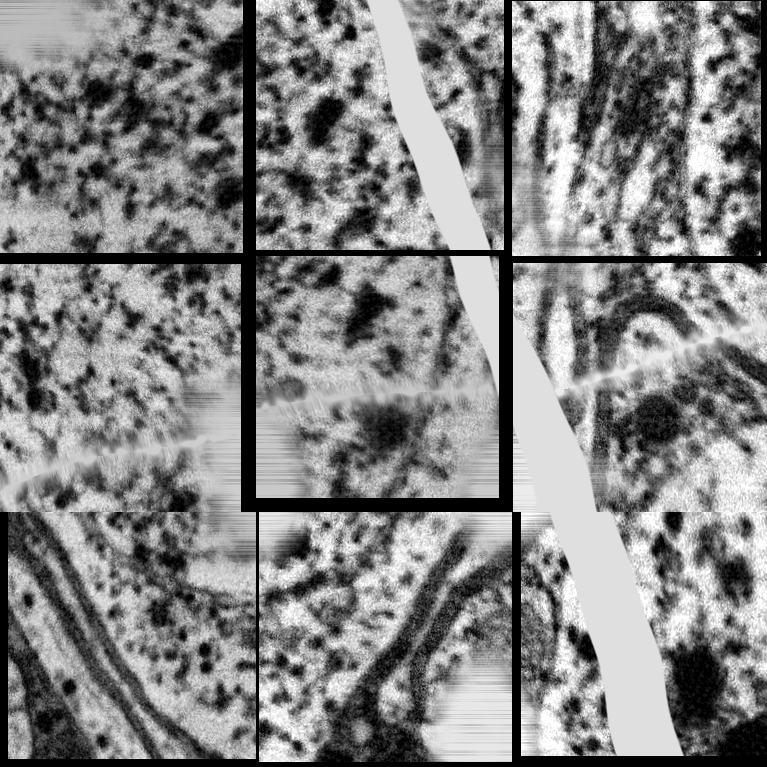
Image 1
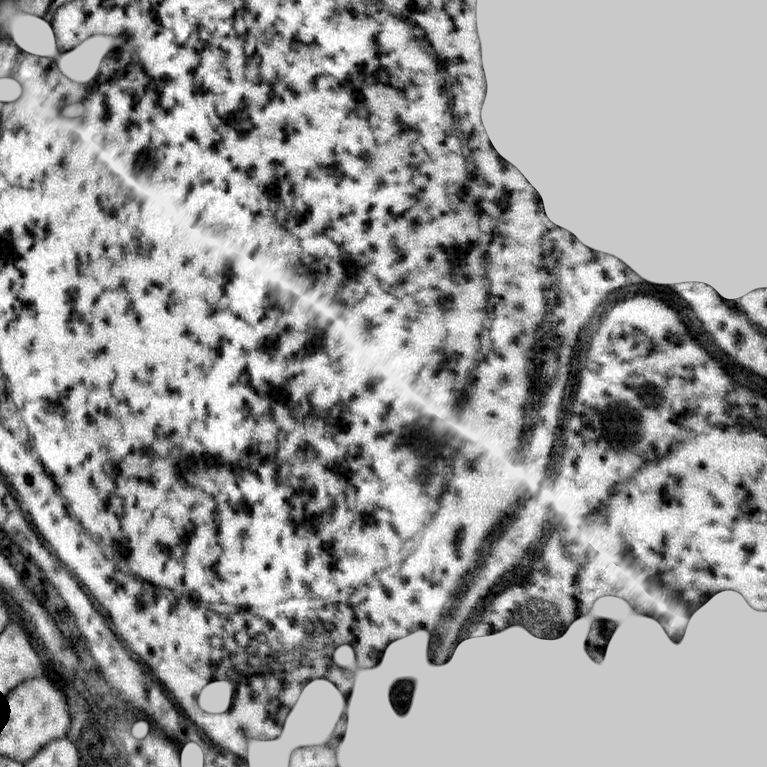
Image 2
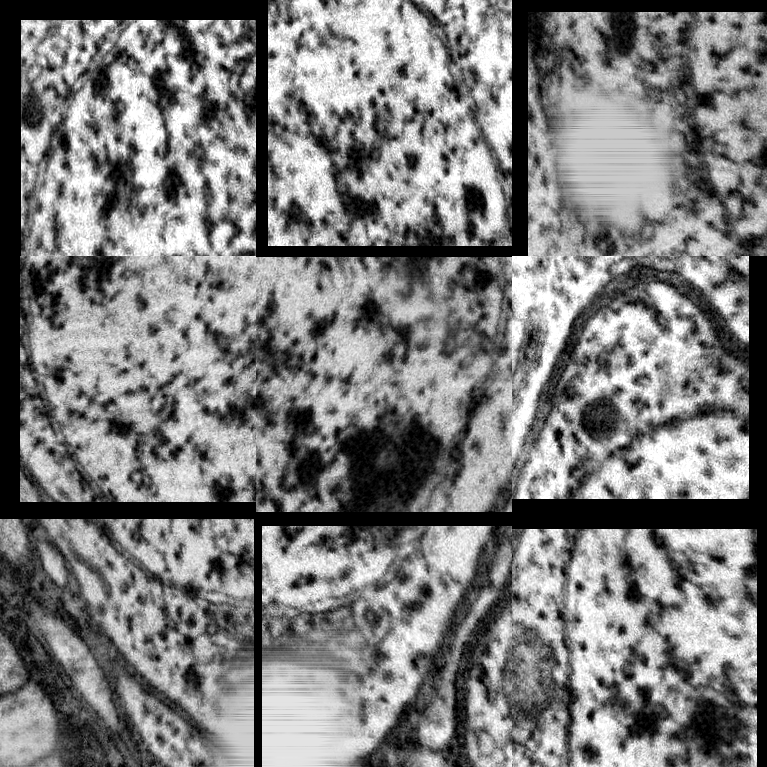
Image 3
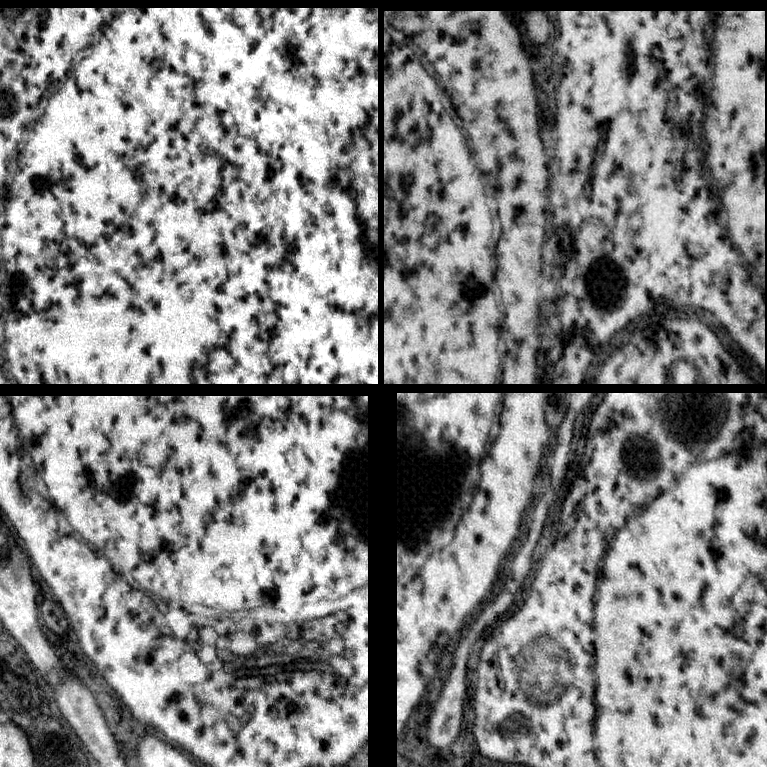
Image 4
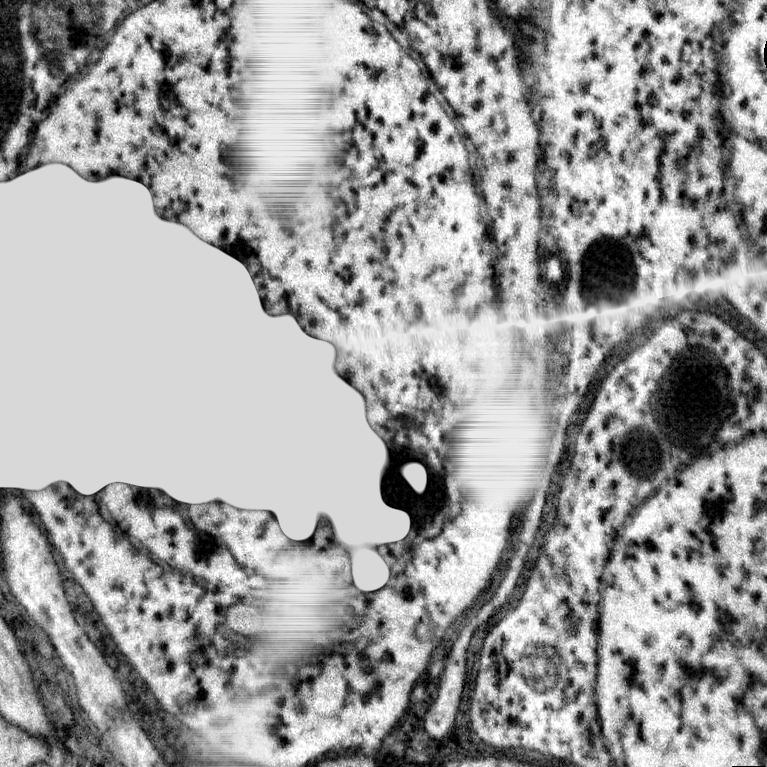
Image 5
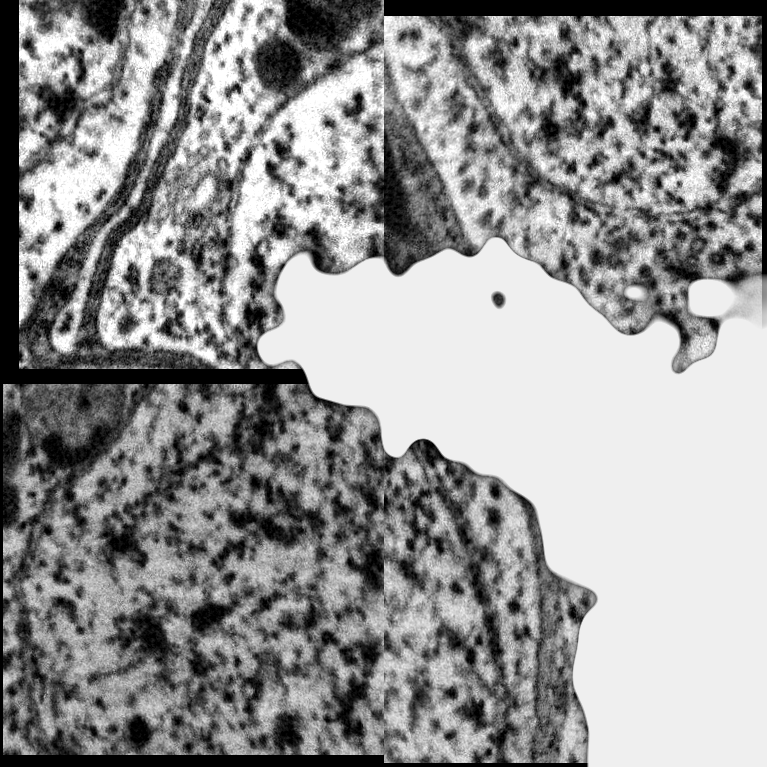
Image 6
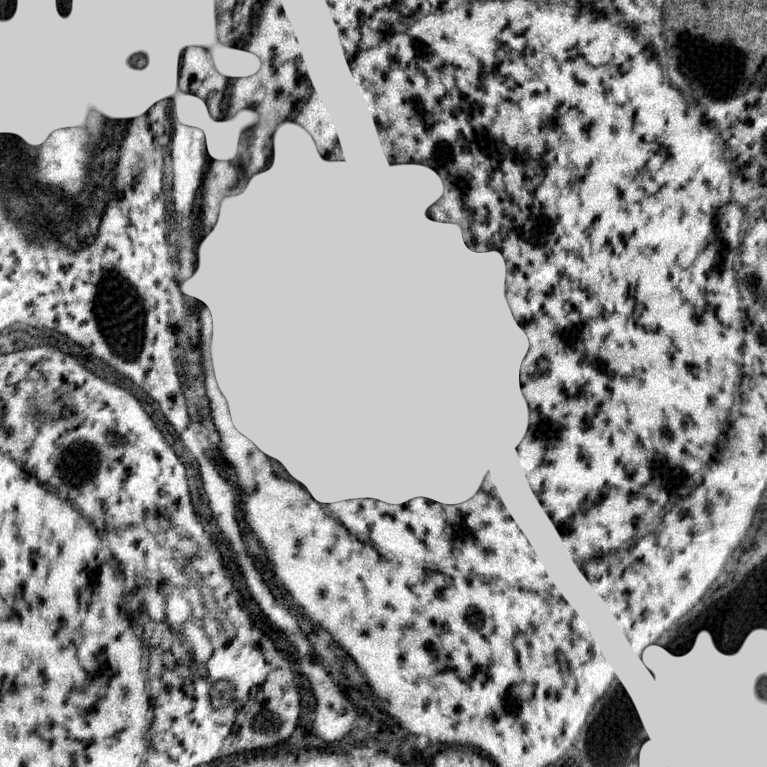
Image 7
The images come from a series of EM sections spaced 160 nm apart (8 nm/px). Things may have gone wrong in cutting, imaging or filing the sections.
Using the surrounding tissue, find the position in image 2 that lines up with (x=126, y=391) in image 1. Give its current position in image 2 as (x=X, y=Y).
(x=180, y=387)

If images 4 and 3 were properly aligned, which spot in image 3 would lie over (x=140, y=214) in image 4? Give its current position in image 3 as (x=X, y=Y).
(x=180, y=241)

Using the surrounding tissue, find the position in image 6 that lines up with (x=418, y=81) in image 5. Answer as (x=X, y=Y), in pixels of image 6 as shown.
(x=413, y=461)

